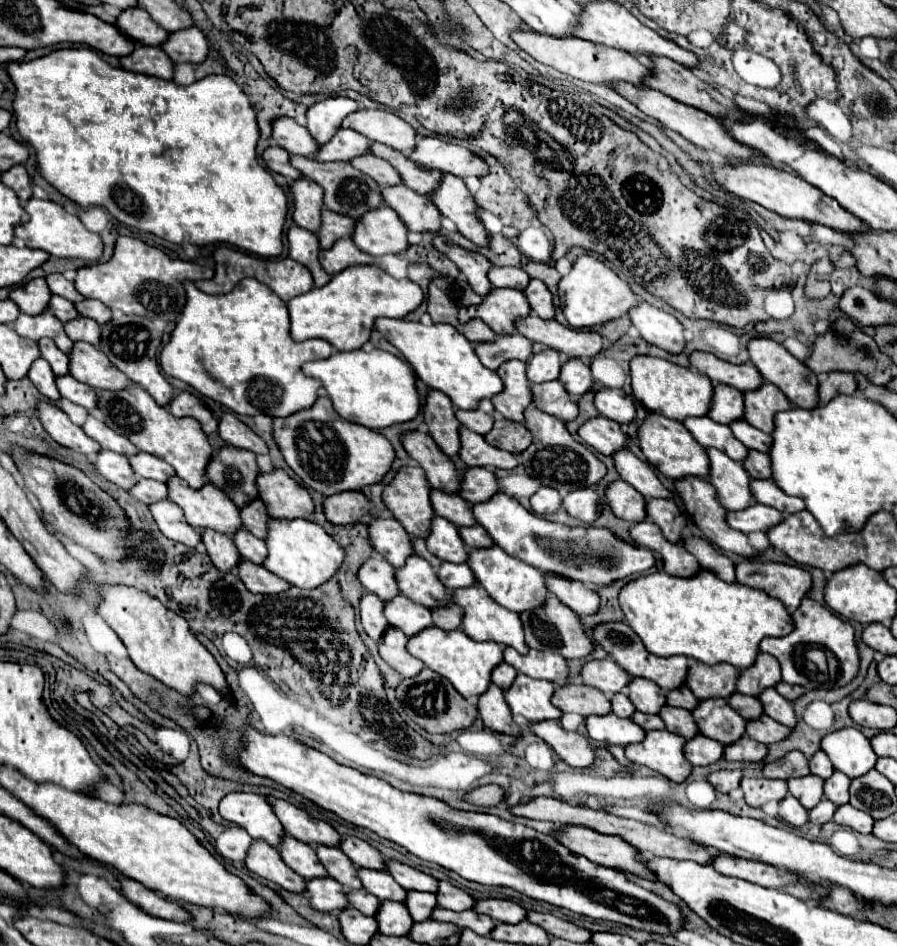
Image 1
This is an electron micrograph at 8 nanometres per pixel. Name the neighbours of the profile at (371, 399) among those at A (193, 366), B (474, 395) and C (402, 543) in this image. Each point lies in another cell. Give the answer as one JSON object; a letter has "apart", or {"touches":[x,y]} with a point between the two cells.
{"A":{"touches":[309,375]},"B":{"touches":[411,366]},"C":"apart"}

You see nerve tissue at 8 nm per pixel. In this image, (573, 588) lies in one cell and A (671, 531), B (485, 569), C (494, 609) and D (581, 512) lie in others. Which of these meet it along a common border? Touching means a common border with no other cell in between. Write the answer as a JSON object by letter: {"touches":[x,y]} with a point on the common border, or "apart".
{"A":"apart","B":{"touches":[544,583]},"C":"apart","D":"apart"}

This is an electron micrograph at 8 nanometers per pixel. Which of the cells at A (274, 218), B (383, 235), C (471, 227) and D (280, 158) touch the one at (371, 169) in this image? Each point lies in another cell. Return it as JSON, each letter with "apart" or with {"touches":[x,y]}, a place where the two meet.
{"A":"apart","B":"apart","C":"apart","D":"apart"}

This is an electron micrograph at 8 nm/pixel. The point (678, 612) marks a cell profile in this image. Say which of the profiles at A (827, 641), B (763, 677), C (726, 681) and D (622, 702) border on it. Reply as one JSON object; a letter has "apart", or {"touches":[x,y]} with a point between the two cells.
{"A":{"touches":[778,636]},"B":{"touches":[752,662]},"C":{"touches":[715,663]},"D":"apart"}

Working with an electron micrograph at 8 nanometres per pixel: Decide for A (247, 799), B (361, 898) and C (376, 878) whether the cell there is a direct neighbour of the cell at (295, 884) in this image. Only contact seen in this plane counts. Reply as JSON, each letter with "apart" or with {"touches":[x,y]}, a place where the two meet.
{"A":{"touches":[265,841]},"B":"apart","C":"apart"}

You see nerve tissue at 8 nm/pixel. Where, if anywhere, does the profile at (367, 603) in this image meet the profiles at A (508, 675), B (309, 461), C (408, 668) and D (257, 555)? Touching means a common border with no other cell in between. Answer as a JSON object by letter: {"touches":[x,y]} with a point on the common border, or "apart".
{"A":"apart","B":"apart","C":{"touches":[383,633]},"D":"apart"}

